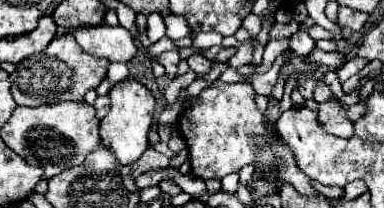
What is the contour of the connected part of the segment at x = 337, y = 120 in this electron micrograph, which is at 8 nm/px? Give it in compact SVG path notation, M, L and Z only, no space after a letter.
M323 102L319 110L321 126L339 138L349 138L353 134L353 124L343 114L343 106L339 102Z

